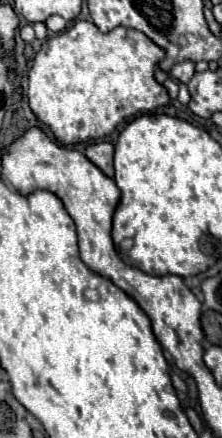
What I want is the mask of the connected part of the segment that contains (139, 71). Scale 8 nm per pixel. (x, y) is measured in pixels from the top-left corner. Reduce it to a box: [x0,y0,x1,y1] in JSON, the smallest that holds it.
[29,19,169,145]

